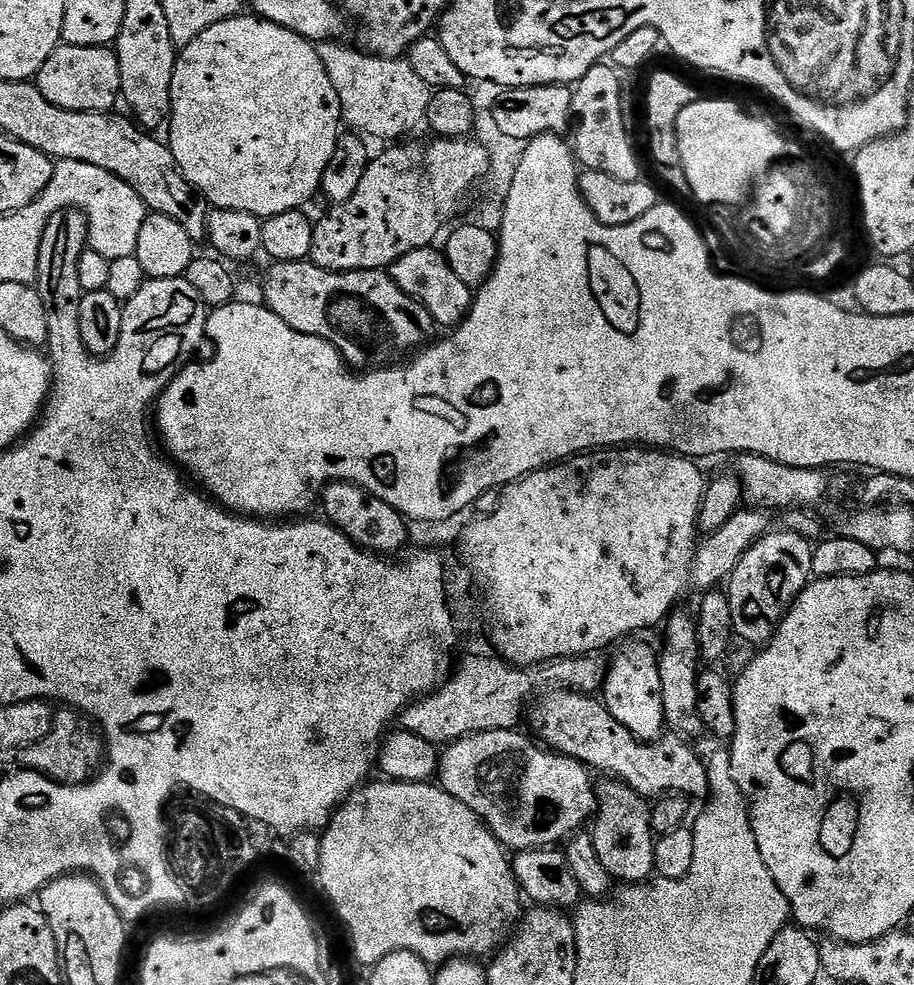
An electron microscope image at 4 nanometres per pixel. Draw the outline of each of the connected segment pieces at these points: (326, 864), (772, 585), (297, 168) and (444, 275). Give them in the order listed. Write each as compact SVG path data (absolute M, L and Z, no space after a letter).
M388 780L383 782L384 784L372 783L368 782L357 788L335 812L331 813L327 821L328 829L320 836L321 858L318 879L320 878L320 884L324 887L329 902L336 907L341 922L348 927L348 936L352 939L352 952L356 955L357 962L375 966L382 962L382 958L386 958L386 954L413 952L430 966L443 966L449 960L481 958L480 956L487 957L495 953L509 939L510 930L517 927L522 916L520 885L516 883L516 876L512 873L512 865L504 845L496 841L492 831L478 814L474 814L474 810L470 810L470 806L458 802L458 798L454 798L445 788L435 783L401 784L399 780Z
M769 530L755 540L726 581L732 631L739 639L741 636L746 643L755 646L764 646L771 641L784 615L813 579L813 545L809 537L791 530L783 531Z
M241 14L202 30L189 45L179 49L172 79L172 115L166 128L167 132L166 140L178 162L180 172L212 208L242 210L246 214L254 214L261 218L286 214L303 209L304 203L312 195L320 192L324 171L326 166L330 166L330 158L334 158L334 146L342 135L338 91L334 90L334 85L330 82L325 67L322 66L317 45L255 14Z
M429 246L410 250L410 254L392 263L390 275L392 281L407 296L413 296L432 315L433 325L440 327L441 324L444 330L451 330L462 323L464 316L472 308L474 292L466 286L466 282L462 282L462 278L458 278L458 274L454 274L454 270L450 270L448 259L444 257L443 251L436 249L435 252L434 249L435 247Z

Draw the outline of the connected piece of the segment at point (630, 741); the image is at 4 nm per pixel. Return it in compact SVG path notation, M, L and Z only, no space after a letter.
M552 690L541 695L534 707L536 721L531 731L543 747L577 760L597 773L605 772L608 775L605 777L625 784L640 796L663 798L669 794L683 794L695 798L708 792L707 763L702 756L700 760L683 736L664 734L657 740L638 740L595 695L583 692Z

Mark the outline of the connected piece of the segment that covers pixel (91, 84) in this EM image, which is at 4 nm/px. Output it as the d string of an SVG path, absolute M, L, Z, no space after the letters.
M61 43L46 58L36 73L34 83L41 94L54 106L68 112L112 112L120 94L120 63L111 47L87 48Z

